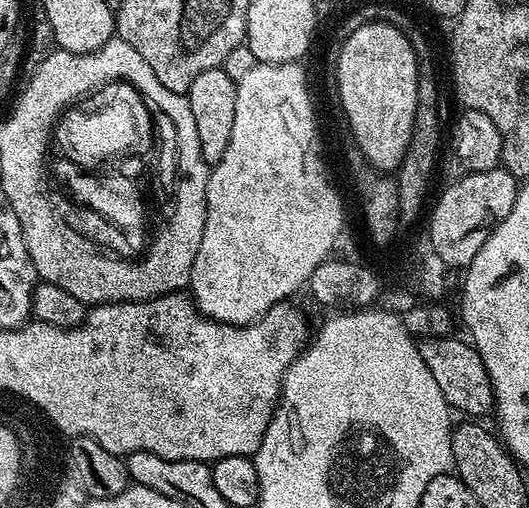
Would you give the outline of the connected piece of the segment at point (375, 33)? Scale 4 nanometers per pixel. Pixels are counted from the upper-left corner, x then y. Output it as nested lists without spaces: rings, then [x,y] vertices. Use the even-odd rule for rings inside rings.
[[[368,23],[349,34],[341,46],[339,60],[333,65],[335,84],[339,87],[339,104],[347,115],[345,124],[351,128],[352,138],[363,159],[376,172],[391,174],[405,158],[413,130],[414,110],[417,108],[418,64],[413,47],[399,27],[388,23]]]

